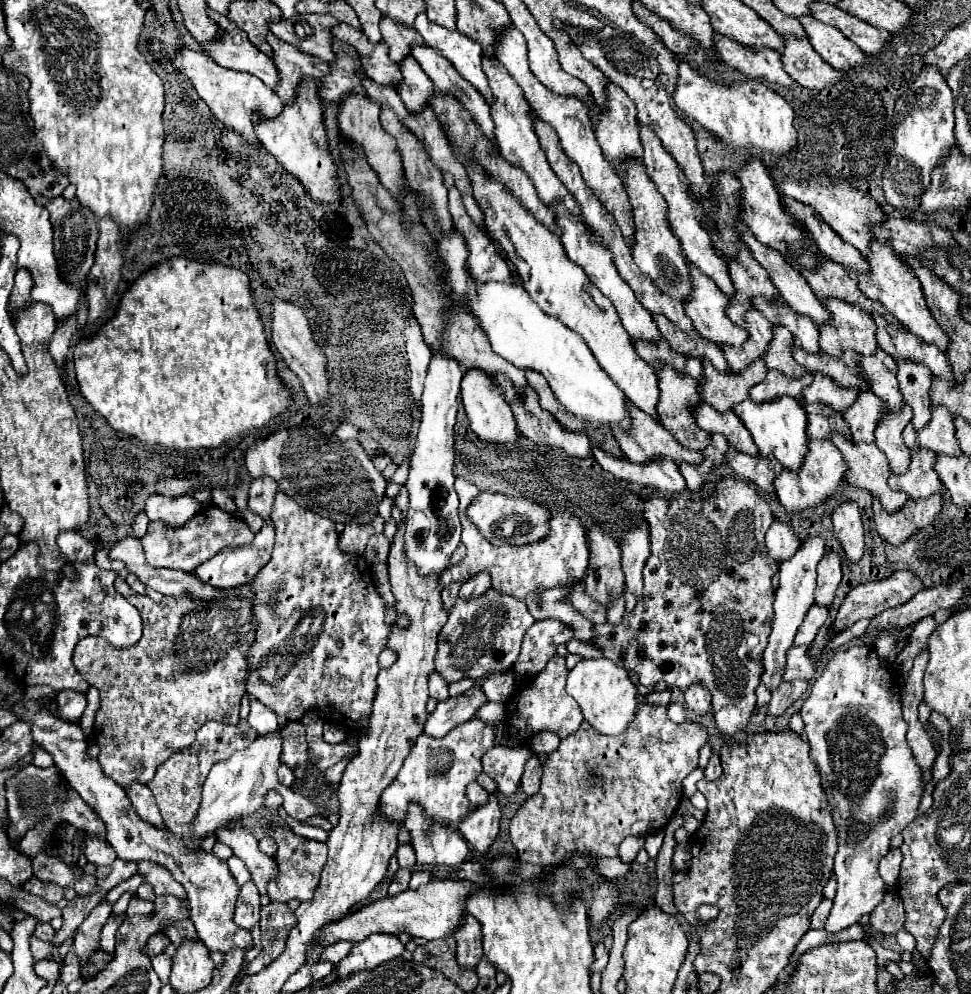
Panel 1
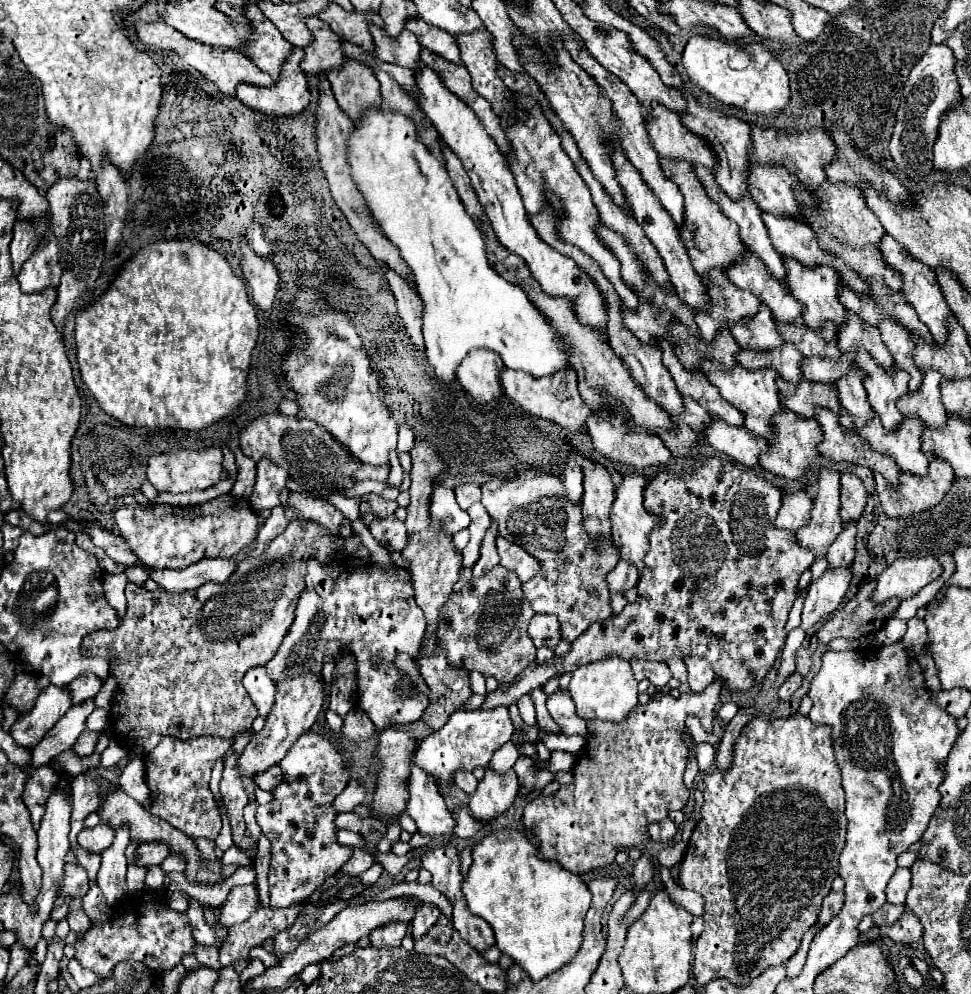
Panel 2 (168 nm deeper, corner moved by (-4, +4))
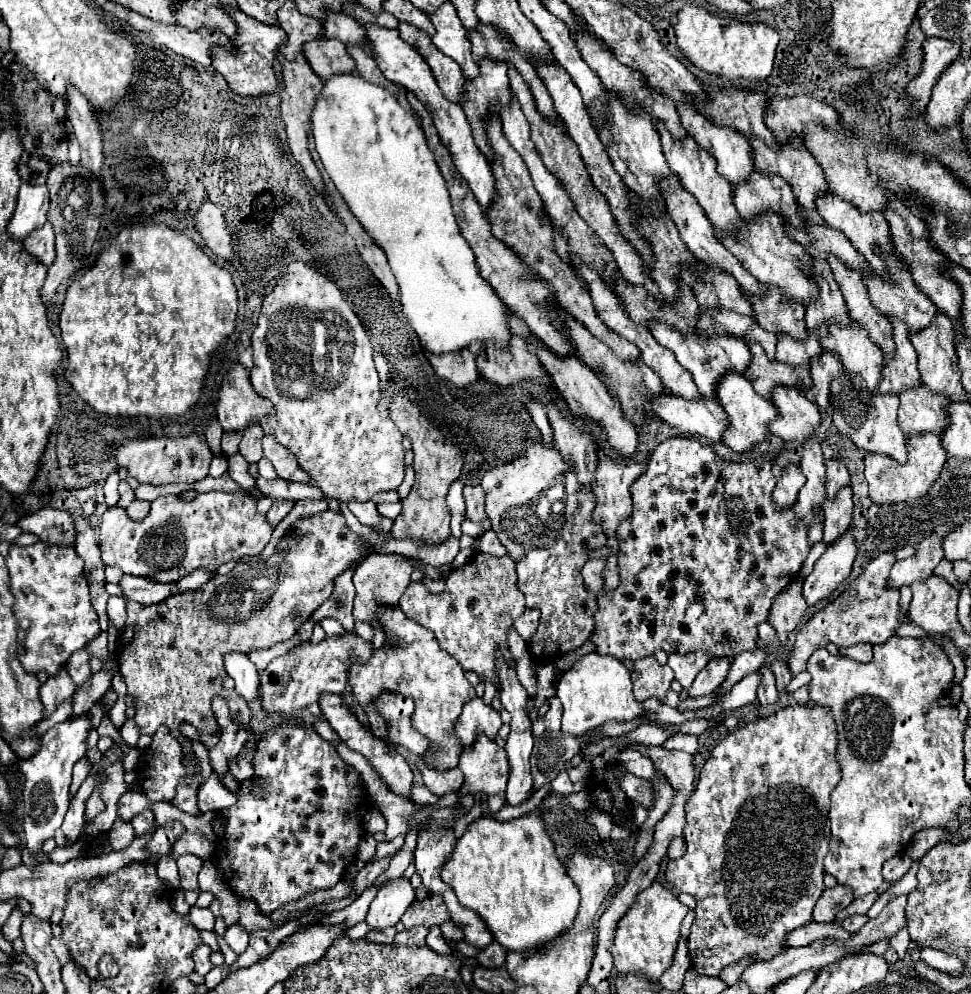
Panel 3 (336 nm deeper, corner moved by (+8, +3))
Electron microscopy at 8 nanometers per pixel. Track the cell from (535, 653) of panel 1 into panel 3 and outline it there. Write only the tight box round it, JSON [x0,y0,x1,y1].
[514,609,540,642]

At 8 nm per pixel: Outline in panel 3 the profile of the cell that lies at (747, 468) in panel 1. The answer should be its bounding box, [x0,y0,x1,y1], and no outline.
[652,391,728,445]

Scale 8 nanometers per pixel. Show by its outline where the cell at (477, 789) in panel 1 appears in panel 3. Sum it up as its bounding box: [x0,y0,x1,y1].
[350,607,476,771]

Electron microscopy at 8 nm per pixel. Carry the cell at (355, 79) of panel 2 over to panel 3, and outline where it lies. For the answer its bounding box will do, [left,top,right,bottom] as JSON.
[304,39,356,81]

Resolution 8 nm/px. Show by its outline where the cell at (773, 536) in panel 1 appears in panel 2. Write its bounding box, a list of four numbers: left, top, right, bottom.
[774,490,812,532]

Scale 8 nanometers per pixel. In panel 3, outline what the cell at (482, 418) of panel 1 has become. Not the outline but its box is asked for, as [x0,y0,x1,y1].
[426,349,480,387]

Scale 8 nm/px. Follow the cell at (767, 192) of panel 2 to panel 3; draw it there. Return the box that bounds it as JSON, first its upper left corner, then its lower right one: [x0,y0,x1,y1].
[678,105,756,187]

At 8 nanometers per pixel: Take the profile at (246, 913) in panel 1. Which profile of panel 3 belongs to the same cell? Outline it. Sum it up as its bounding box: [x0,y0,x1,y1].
[190,907,216,931]

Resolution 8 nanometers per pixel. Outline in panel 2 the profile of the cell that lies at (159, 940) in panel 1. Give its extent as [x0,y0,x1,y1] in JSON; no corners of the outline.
[76,888,196,978]

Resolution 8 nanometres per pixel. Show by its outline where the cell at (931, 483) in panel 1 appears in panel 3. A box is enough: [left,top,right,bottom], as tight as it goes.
[830,375,906,463]

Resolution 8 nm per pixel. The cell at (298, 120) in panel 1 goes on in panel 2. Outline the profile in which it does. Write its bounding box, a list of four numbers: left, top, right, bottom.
[236,46,310,116]

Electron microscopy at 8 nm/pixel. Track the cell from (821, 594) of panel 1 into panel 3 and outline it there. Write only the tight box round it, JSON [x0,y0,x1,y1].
[824,487,852,545]

